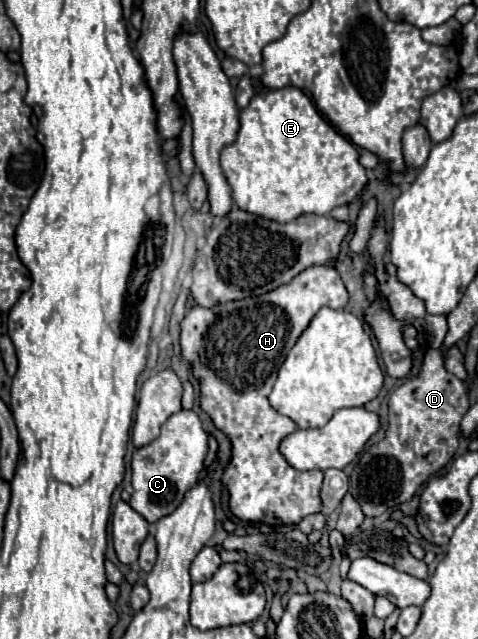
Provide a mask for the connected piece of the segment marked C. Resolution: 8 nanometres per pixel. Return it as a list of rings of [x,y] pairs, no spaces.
[[[180,410],[172,414],[164,424],[160,436],[136,448],[132,454],[132,498],[130,506],[144,516],[150,524],[158,522],[162,516],[172,514],[182,502],[188,488],[198,480],[200,470],[204,468],[204,458],[208,454],[208,436],[202,428],[202,422],[194,410]]]

